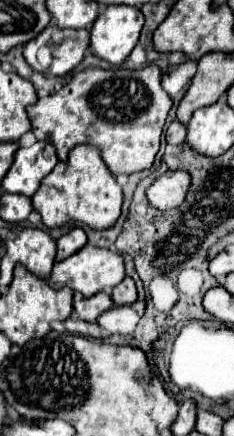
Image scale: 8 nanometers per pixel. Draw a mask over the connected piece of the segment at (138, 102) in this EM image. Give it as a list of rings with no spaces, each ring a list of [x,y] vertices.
[[[148,64],[140,70],[86,68],[58,92],[28,106],[26,112],[36,138],[48,140],[62,162],[74,146],[92,144],[100,148],[108,170],[118,176],[148,170],[154,164],[170,108],[172,100],[160,86],[160,68]]]

